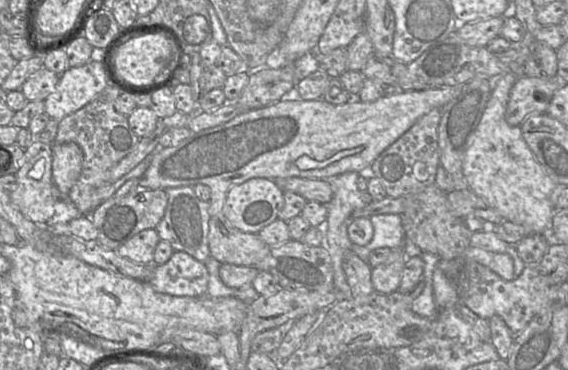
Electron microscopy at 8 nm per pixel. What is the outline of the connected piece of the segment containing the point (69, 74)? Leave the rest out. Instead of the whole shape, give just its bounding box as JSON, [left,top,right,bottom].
[44,57,109,121]

